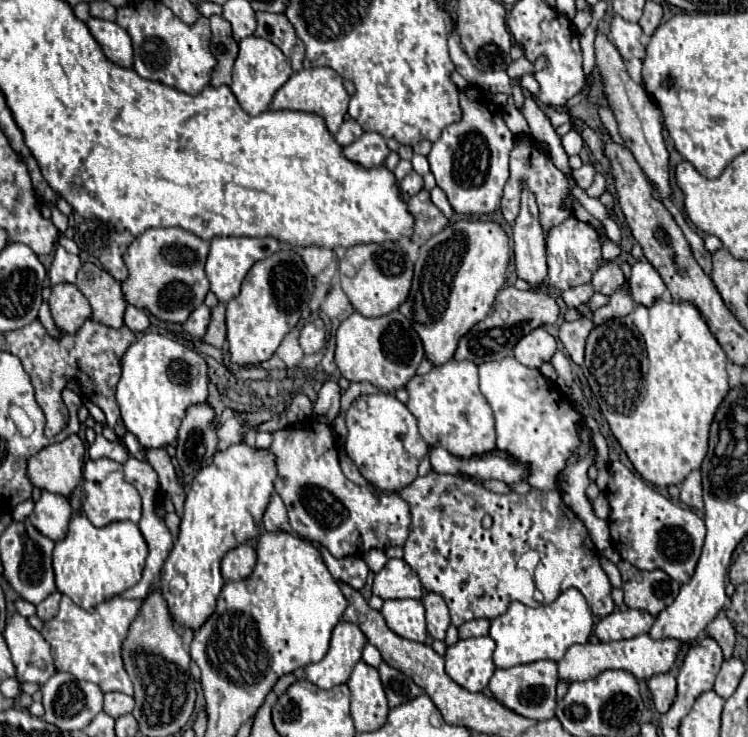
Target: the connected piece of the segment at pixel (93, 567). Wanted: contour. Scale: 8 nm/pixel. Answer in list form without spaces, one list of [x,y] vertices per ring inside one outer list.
[[[75,515],[69,521],[67,537],[57,541],[53,549],[57,591],[71,597],[79,607],[93,609],[97,603],[139,583],[145,559],[147,543],[133,521],[115,521],[105,527],[95,527],[85,515]]]

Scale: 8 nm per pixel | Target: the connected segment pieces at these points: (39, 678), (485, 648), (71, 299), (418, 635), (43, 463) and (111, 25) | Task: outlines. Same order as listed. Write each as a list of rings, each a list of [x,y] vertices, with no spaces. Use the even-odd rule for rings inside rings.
[[[19,613],[7,621],[7,645],[11,651],[13,665],[17,669],[17,679],[45,685],[55,673],[55,661],[51,655],[51,647],[41,637],[39,631],[29,627],[27,619]]]
[[[491,637],[461,639],[447,649],[445,671],[463,689],[479,693],[495,673],[493,651],[495,641]]]
[[[53,285],[49,299],[51,315],[55,325],[63,333],[77,333],[81,325],[91,317],[91,305],[75,285]]]
[[[389,599],[383,603],[381,615],[385,617],[389,629],[397,635],[423,643],[427,637],[425,629],[425,609],[417,599]]]
[[[69,435],[61,443],[53,443],[47,449],[41,449],[29,461],[29,477],[39,489],[71,495],[75,485],[81,479],[85,457],[85,445],[79,435]]]
[[[91,17],[87,21],[87,27],[109,61],[119,67],[133,67],[131,37],[123,27],[119,27],[115,21],[105,21],[97,17]]]

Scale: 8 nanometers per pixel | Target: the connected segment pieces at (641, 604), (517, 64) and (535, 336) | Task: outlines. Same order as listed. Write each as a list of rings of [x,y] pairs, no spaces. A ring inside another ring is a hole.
[[[621,561],[619,565],[621,577],[623,577],[623,593],[625,593],[625,605],[631,609],[643,609],[651,615],[659,615],[665,607],[669,607],[677,593],[679,583],[673,581],[663,571],[639,571],[627,561]]]
[[[521,57],[519,61],[513,61],[513,63],[511,63],[511,67],[507,69],[507,73],[509,73],[513,79],[519,79],[519,77],[525,75],[525,73],[533,73],[531,67],[533,67],[533,65],[531,65],[529,61],[525,61],[525,57]]]
[[[537,327],[519,339],[513,349],[513,357],[527,367],[541,367],[543,361],[549,361],[553,357],[555,349],[555,339],[543,327]]]

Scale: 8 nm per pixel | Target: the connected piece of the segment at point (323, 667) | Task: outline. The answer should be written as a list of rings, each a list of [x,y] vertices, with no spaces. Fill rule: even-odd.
[[[339,621],[331,635],[331,647],[319,663],[305,667],[307,679],[321,689],[347,683],[353,667],[361,661],[361,653],[367,639],[353,623]]]

